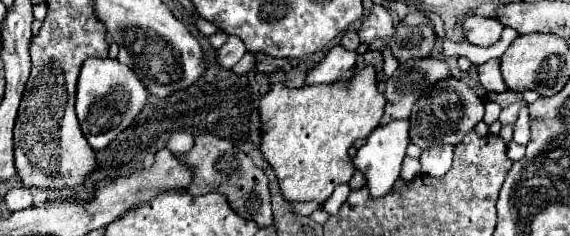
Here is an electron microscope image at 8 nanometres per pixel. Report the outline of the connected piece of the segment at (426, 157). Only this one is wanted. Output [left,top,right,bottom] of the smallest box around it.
[420,144,454,176]

